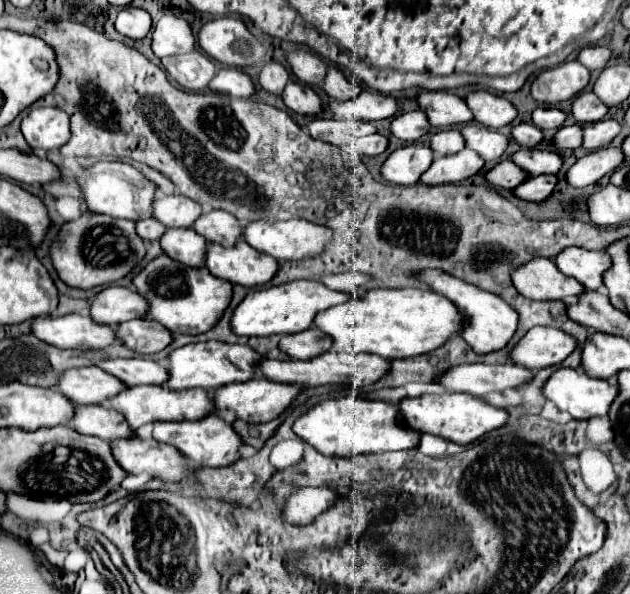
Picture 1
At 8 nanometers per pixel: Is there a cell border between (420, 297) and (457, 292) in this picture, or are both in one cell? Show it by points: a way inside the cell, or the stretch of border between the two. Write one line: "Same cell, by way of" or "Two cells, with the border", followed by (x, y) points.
Two cells, with the border (424, 286), (430, 287), (438, 294), (443, 294), (448, 300), (456, 304), (457, 309), (464, 312), (465, 322), (461, 334)

